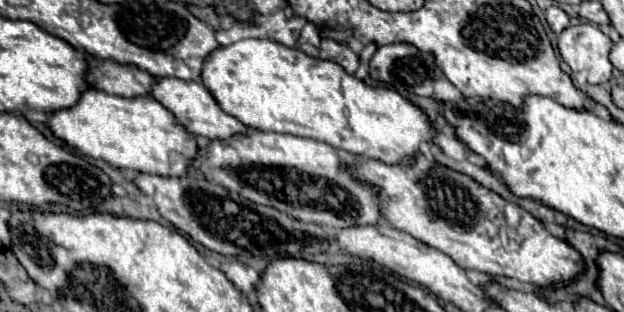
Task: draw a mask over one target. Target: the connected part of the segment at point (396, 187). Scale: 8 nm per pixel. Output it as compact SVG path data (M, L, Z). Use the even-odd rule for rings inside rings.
M420 153L416 161L412 163L412 167L410 165L386 165L380 161L358 161L358 159L352 161L352 165L356 167L358 179L364 179L364 181L370 181L382 187L380 205L382 205L382 213L386 221L392 227L406 231L418 241L450 255L454 263L458 263L462 269L474 269L474 271L482 271L488 275L504 275L504 277L512 277L518 281L534 283L538 287L552 287L552 289L570 285L584 271L582 255L566 241L560 241L552 233L548 233L536 217L532 217L528 211L524 211L518 205L516 205L516 211L506 211L508 201L504 201L500 195L492 193L490 189L478 185L470 177L456 173L444 165L438 165L432 155L426 157ZM502 225L510 229L510 239L518 243L518 251L506 251L502 247L502 241L500 241Z

